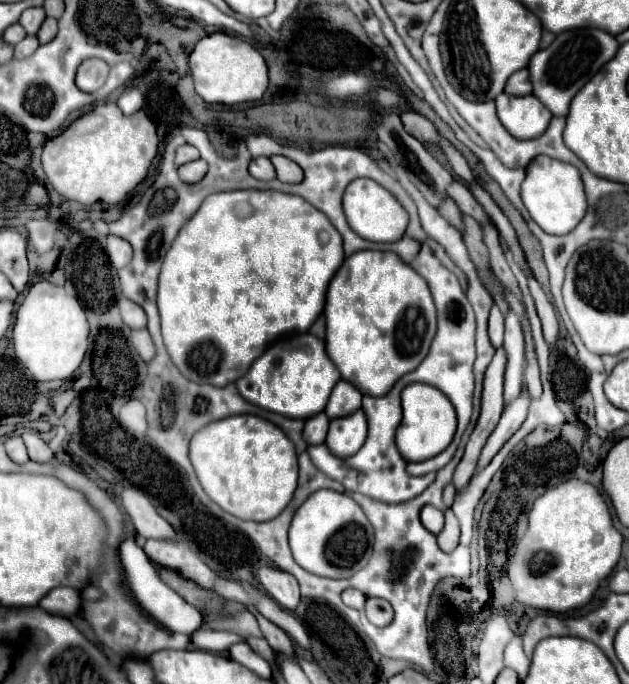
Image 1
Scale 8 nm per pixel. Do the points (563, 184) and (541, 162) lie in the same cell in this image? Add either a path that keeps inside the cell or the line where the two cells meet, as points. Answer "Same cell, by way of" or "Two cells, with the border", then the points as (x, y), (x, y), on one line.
Same cell, by way of (556, 189), (547, 170)

